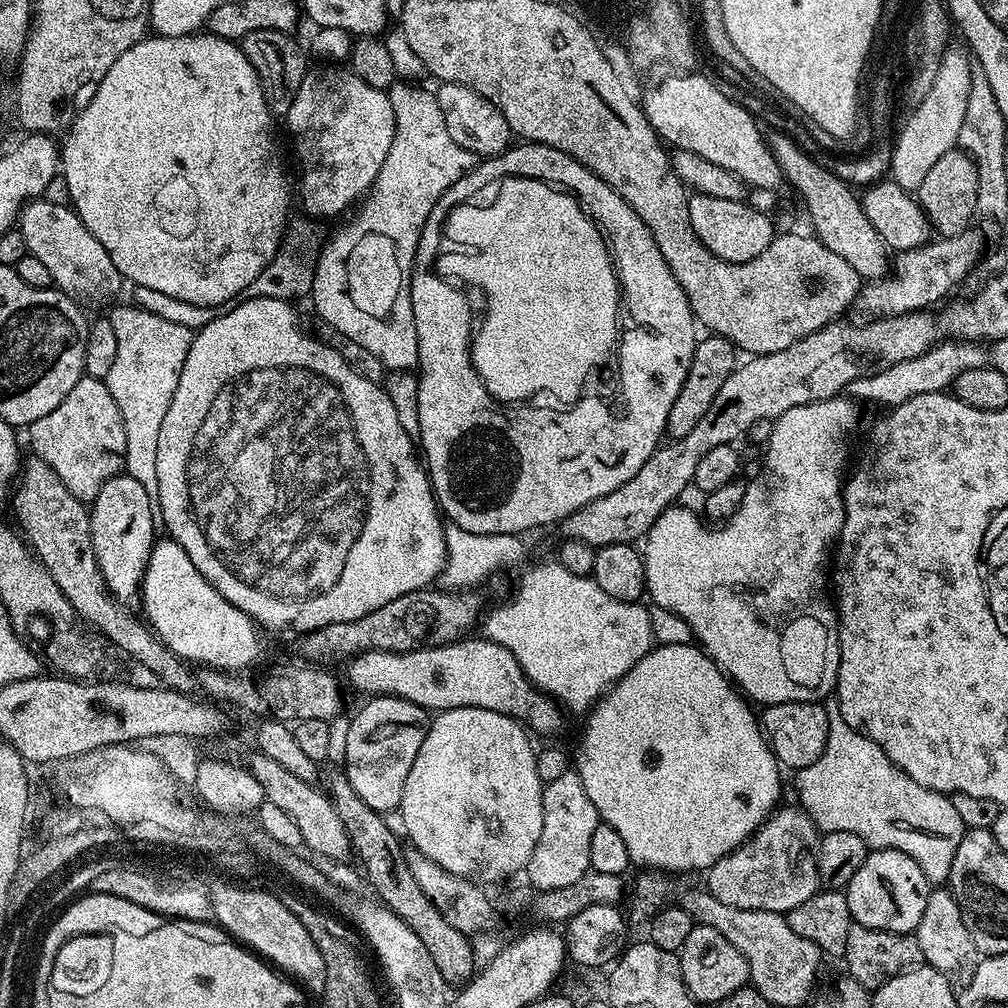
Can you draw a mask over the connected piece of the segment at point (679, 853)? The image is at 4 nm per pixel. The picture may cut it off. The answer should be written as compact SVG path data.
M689 643L684 645L659 645L653 647L652 651L647 652L640 661L634 665L634 667L627 672L624 677L595 704L592 705L590 711L587 713L586 719L588 721L584 724L584 733L580 736L580 745L576 748L576 756L574 752L574 771L582 778L582 786L586 790L586 795L589 796L590 802L594 802L594 810L598 810L601 821L603 823L614 826L614 830L618 830L618 835L622 838L622 843L626 845L626 850L630 854L632 859L632 864L640 870L657 870L662 874L673 874L672 872L700 872L703 873L705 870L711 868L714 862L718 862L726 854L730 854L739 846L743 844L745 840L749 840L754 833L760 828L761 824L772 815L774 809L781 803L780 800L780 772L782 773L781 765L778 763L776 755L772 753L772 749L768 747L768 739L764 736L764 730L761 724L761 721L758 719L757 713L756 716L752 713L753 705L749 703L747 699L737 689L734 687L733 681L729 680L725 676L723 670L721 670L712 659L708 657L708 653L704 651L703 648L697 646L695 643Z

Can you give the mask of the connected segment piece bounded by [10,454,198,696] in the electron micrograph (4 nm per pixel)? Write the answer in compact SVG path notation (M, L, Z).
M34 454L29 455L29 460L27 457L23 461L22 471L15 481L14 491L10 496L10 508L16 511L17 521L15 520L15 523L18 525L25 541L36 553L37 558L42 562L42 566L46 566L46 570L50 570L50 578L54 578L54 582L58 582L58 590L62 590L62 594L66 594L70 606L74 606L76 615L80 617L81 621L99 632L111 647L113 644L114 647L121 648L126 655L137 660L150 675L156 676L155 683L159 687L169 688L178 694L196 696L198 692L197 675L194 672L192 674L187 669L189 667L162 643L160 637L150 630L149 625L143 619L140 619L140 621L131 616L125 605L110 598L110 593L100 573L100 567L94 558L94 542L90 538L92 517L85 501L74 498L74 494L70 494L70 490L66 490L62 478L58 478L58 474L54 474L50 465L42 462Z

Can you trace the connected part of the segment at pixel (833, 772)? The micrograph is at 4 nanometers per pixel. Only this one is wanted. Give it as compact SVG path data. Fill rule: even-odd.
M832 702L828 709L828 737L826 750L822 750L822 758L805 768L795 769L796 796L799 807L816 823L821 833L834 830L850 830L850 834L858 834L867 842L869 849L879 850L893 848L918 862L922 874L926 874L929 885L940 886L947 881L950 866L954 864L954 854L958 850L958 842L966 834L966 823L960 817L958 809L952 805L953 797L943 792L936 792L926 786L918 786L914 778L905 774L869 736L859 732L842 718L839 704Z

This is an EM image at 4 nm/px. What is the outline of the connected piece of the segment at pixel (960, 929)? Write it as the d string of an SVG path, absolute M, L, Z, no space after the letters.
M940 886L929 891L926 910L922 910L922 922L918 922L914 935L918 946L922 946L927 967L938 970L938 974L950 982L953 990L970 986L970 978L974 978L974 970L978 970L982 953L974 946L974 938L970 938L970 930L966 930L966 922L962 922L956 900L947 887Z

